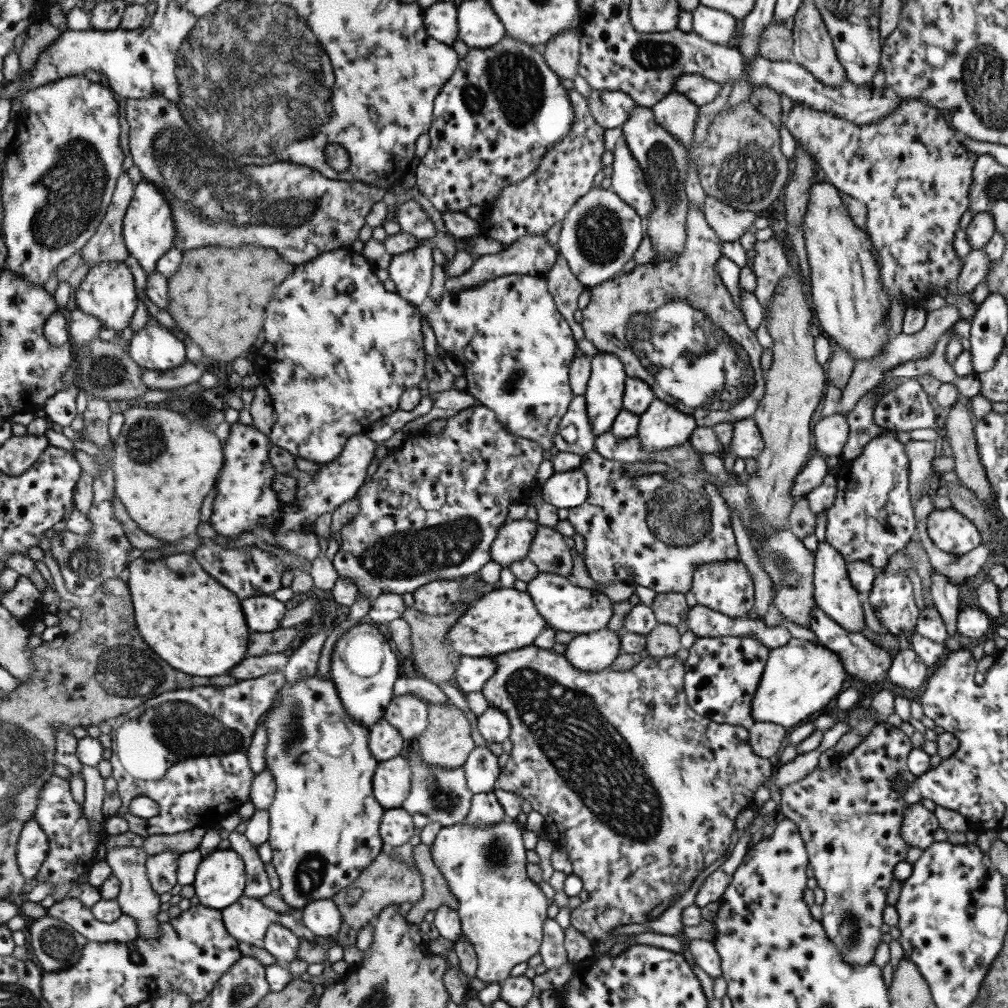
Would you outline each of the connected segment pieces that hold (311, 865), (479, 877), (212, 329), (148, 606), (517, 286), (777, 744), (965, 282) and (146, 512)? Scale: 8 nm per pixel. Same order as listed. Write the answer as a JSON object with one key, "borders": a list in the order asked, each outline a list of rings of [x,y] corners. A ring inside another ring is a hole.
{"borders":[[[[313,676],[313,678],[303,678],[297,684],[286,684],[284,688],[279,690],[277,701],[273,701],[271,708],[271,716],[267,714],[265,727],[267,727],[268,745],[266,748],[266,763],[268,770],[274,774],[275,783],[277,783],[277,794],[275,801],[270,806],[270,842],[273,849],[272,863],[275,865],[276,871],[279,873],[282,882],[280,894],[284,902],[295,909],[304,909],[311,901],[321,901],[332,899],[341,890],[347,888],[352,882],[355,882],[362,876],[365,869],[372,865],[372,862],[380,856],[386,846],[383,837],[380,835],[381,821],[387,809],[377,801],[374,794],[374,777],[376,776],[376,768],[380,762],[373,756],[370,749],[370,728],[363,726],[359,722],[355,722],[348,711],[345,710],[344,702],[341,701],[340,695],[336,690],[336,684],[323,676]]],[[[509,820],[500,822],[494,825],[468,825],[464,822],[461,824],[451,825],[445,827],[438,832],[434,843],[431,845],[431,856],[437,869],[440,871],[448,886],[450,892],[456,897],[458,901],[459,916],[462,920],[462,932],[468,939],[470,944],[474,947],[478,959],[478,968],[476,975],[488,983],[502,983],[505,977],[508,976],[509,970],[519,964],[519,962],[526,962],[533,954],[537,954],[540,950],[541,944],[541,929],[543,921],[546,919],[545,909],[551,903],[545,896],[537,883],[533,882],[528,876],[525,876],[525,850],[523,850],[523,842],[521,842],[521,830],[515,824],[509,824]]],[[[207,246],[201,250],[184,252],[183,266],[177,276],[169,278],[171,290],[171,306],[168,313],[177,324],[199,344],[203,354],[214,359],[232,362],[239,356],[253,349],[257,342],[263,324],[265,324],[265,308],[269,306],[275,292],[273,288],[281,286],[282,282],[295,272],[296,265],[287,262],[277,250],[269,250],[263,246],[239,246],[239,248],[221,248],[221,246]]],[[[174,553],[158,559],[133,559],[126,573],[136,621],[145,642],[165,662],[191,676],[221,676],[249,656],[251,627],[242,600],[213,578],[195,554]]],[[[508,274],[490,280],[481,286],[466,287],[457,292],[445,292],[433,308],[425,309],[437,343],[446,355],[463,368],[467,380],[465,390],[481,405],[495,410],[500,421],[512,434],[539,442],[543,450],[551,448],[559,422],[573,398],[567,384],[567,370],[575,356],[575,339],[567,322],[555,309],[555,300],[547,292],[545,282],[533,275]]],[[[753,722],[747,728],[748,745],[753,754],[769,758],[778,754],[787,741],[788,730],[771,722]]],[[[983,248],[981,250],[970,250],[962,261],[962,269],[957,275],[951,290],[955,295],[971,293],[974,286],[983,281],[991,262],[987,260]]],[[[135,402],[131,403],[124,415],[126,419],[122,433],[115,439],[113,470],[116,475],[116,496],[125,503],[129,514],[145,532],[156,536],[161,544],[175,543],[195,532],[201,524],[205,498],[215,488],[224,468],[221,440],[212,429],[170,409]]]]}

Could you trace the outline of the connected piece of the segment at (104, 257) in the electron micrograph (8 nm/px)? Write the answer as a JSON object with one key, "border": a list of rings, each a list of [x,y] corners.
{"border":[[[128,172],[120,176],[108,214],[101,221],[92,241],[82,250],[84,261],[92,268],[104,262],[125,262],[129,250],[124,238],[124,219],[131,207],[136,186]]]}

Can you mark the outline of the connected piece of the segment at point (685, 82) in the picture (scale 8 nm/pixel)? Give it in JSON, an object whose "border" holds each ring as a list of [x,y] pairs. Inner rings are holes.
{"border":[[[682,74],[672,84],[671,91],[675,89],[684,94],[693,104],[701,106],[709,104],[721,92],[721,85],[698,74]]]}

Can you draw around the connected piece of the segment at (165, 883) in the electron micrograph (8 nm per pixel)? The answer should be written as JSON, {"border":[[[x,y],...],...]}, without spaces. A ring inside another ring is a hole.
{"border":[[[172,850],[148,856],[148,875],[152,882],[152,887],[159,894],[171,892],[177,886],[179,857],[180,852]]]}

